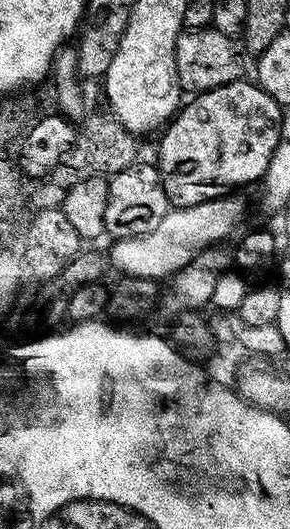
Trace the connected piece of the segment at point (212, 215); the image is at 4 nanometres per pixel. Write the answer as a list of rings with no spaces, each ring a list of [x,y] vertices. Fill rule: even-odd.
[[[227,194],[220,200],[200,202],[196,206],[174,208],[148,234],[140,234],[136,238],[115,239],[114,245],[108,248],[108,260],[111,265],[119,268],[119,273],[148,278],[149,280],[165,281],[173,277],[192,258],[196,258],[205,248],[213,248],[223,243],[222,239],[233,230],[242,216],[242,200],[238,194]]]

